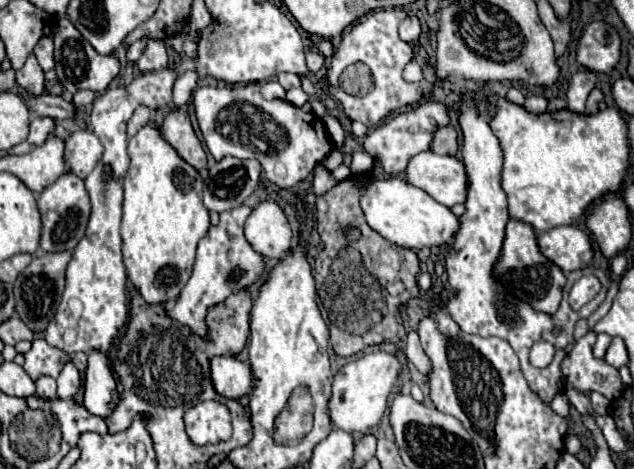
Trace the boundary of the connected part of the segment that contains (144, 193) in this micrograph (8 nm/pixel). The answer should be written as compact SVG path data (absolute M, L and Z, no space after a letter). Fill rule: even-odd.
M151 122L129 138L127 154L131 158L131 166L123 181L123 264L129 280L149 304L173 302L191 276L197 244L209 228L209 210L203 206L203 180L199 172L181 160L175 148L161 136L161 128L151 126Z

